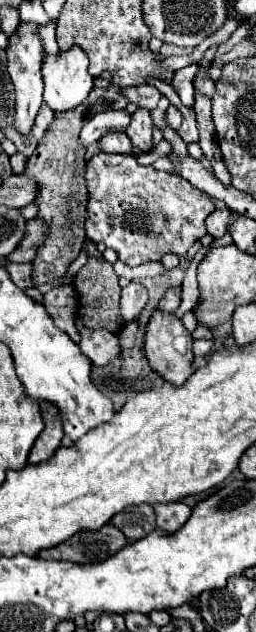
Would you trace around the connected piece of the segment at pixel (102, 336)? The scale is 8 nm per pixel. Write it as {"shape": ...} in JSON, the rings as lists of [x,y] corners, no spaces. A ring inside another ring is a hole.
{"shape":[[[75,314],[75,326],[81,334],[79,348],[95,366],[107,366],[109,362],[113,362],[119,356],[121,346],[119,346],[119,340],[115,334],[111,334],[109,330],[87,328],[79,314]]]}

